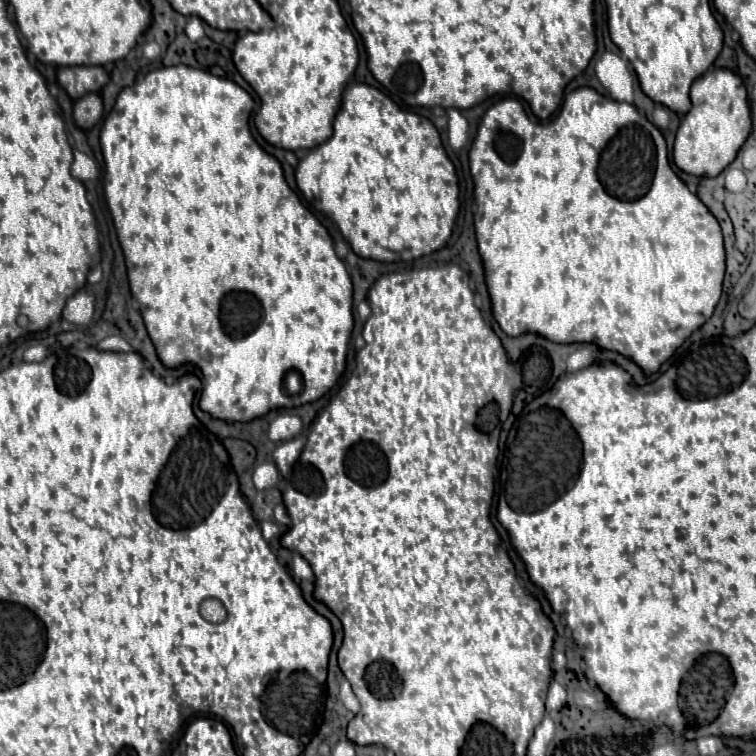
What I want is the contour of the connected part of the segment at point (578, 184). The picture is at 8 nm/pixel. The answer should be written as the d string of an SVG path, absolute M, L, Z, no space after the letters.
M580 87L564 99L556 119L552 117L550 121L536 123L526 115L518 99L504 99L484 113L480 129L472 141L468 161L470 175L474 179L474 201L478 205L474 215L474 231L484 263L484 279L492 303L492 315L508 337L536 333L552 343L594 343L602 349L630 357L646 375L652 375L696 329L712 317L722 295L724 279L724 243L720 225L702 205L702 201L690 193L670 169L662 133L646 117L642 117L634 105L618 103L596 93L594 89Z

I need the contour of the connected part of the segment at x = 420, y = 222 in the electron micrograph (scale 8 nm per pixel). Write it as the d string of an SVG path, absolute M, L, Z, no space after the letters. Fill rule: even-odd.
M348 83L334 117L334 135L314 147L296 167L296 185L304 199L334 219L352 251L380 263L410 261L438 251L450 237L458 213L458 179L434 125L404 111L390 97L364 83Z

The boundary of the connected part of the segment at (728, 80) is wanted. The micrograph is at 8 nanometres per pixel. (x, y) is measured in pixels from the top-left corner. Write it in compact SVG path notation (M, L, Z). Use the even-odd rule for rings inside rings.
M710 69L692 83L690 101L692 109L676 131L672 161L684 173L696 177L718 177L734 161L738 149L750 135L752 121L744 83L728 69Z

